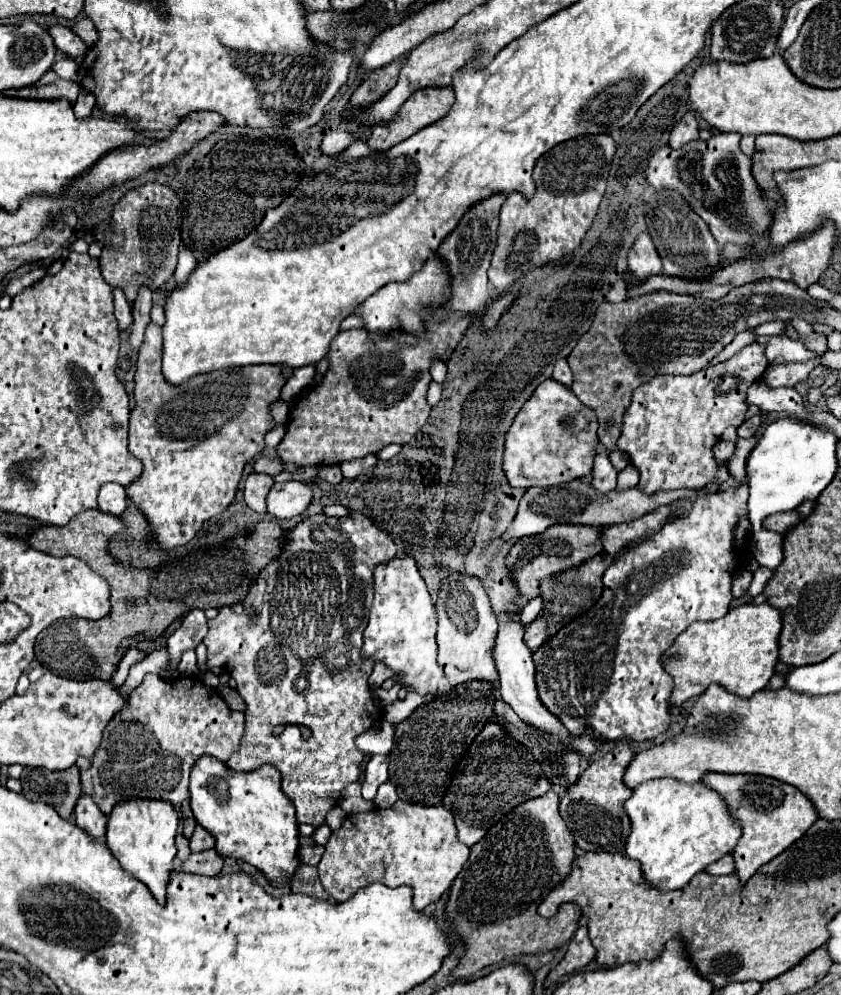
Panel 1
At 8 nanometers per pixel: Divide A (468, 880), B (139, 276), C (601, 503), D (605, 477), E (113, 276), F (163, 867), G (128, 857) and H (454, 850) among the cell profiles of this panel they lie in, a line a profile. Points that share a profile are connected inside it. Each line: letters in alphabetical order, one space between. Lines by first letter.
A
B E
C
D
F G
H

